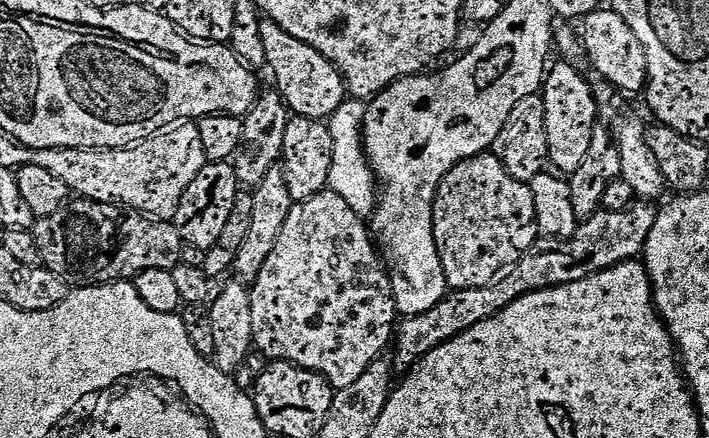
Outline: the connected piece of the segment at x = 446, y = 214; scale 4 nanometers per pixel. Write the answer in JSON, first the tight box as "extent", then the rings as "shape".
{"extent":[432,154,540,289],"shape":[[[481,154],[472,156],[469,160],[458,162],[450,174],[440,183],[440,188],[436,191],[436,198],[432,201],[433,208],[433,234],[434,242],[437,244],[438,254],[441,256],[442,269],[445,270],[445,282],[449,289],[476,288],[491,285],[501,274],[508,272],[513,265],[517,264],[524,255],[533,247],[533,244],[540,236],[539,226],[536,222],[534,194],[528,182],[514,178],[502,166],[502,162],[495,154]]]}

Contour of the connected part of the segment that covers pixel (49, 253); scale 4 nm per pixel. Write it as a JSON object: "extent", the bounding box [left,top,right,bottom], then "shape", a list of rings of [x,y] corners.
{"extent":[30,198,186,286],"shape":[[[83,198],[69,199],[54,214],[39,217],[30,231],[38,242],[43,267],[72,286],[128,282],[146,270],[171,272],[186,253],[175,223],[145,216],[123,204],[94,204]]]}

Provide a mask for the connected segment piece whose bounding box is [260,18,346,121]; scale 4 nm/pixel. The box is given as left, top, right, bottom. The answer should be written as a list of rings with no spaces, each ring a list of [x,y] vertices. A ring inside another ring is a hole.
[[[261,19],[260,24],[266,68],[267,71],[272,71],[272,76],[276,79],[275,91],[280,92],[288,103],[289,113],[292,116],[327,121],[346,99],[342,73],[324,57],[321,49],[294,38],[294,34],[286,34],[282,26],[270,19]]]

